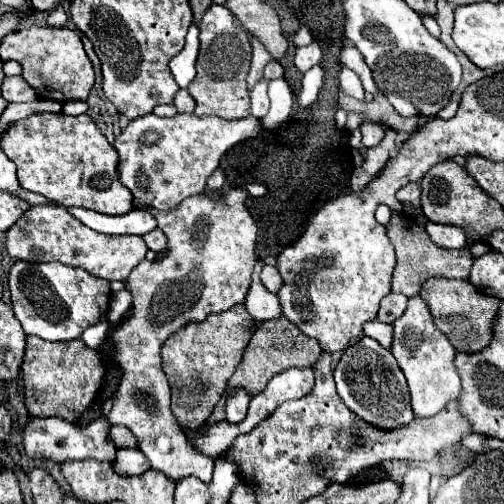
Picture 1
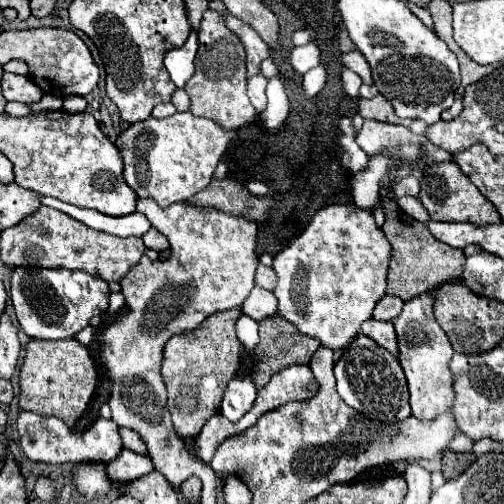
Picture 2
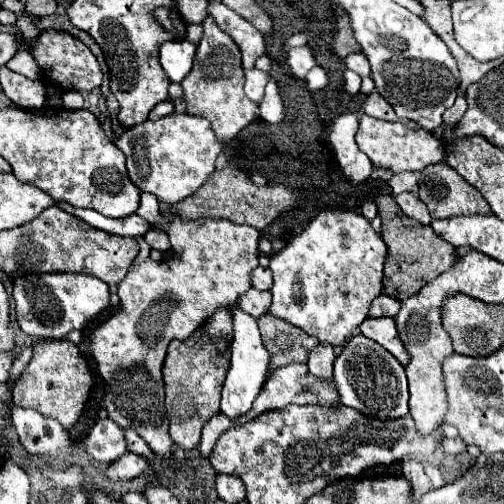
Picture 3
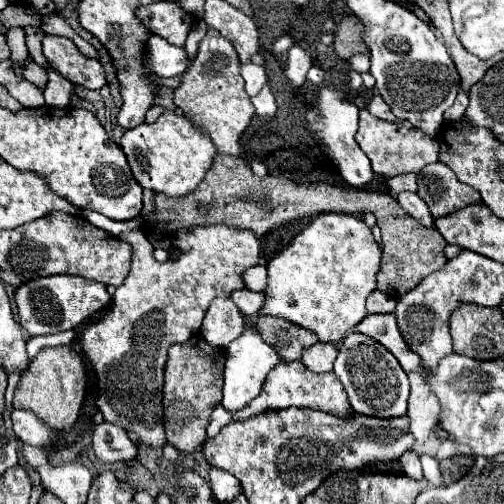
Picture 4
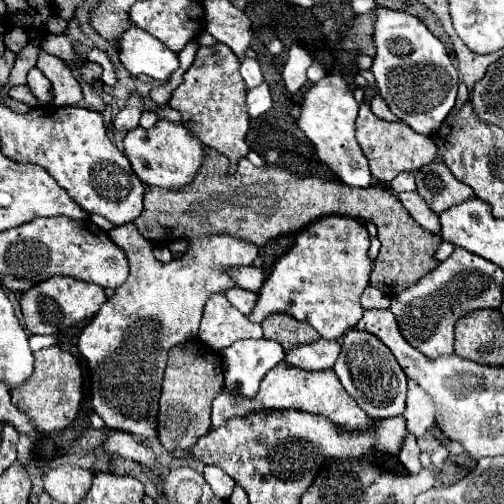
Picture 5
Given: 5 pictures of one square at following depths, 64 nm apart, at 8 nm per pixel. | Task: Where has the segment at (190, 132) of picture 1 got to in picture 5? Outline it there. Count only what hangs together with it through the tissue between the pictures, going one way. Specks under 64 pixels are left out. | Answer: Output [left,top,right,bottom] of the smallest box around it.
[124,120,204,188]

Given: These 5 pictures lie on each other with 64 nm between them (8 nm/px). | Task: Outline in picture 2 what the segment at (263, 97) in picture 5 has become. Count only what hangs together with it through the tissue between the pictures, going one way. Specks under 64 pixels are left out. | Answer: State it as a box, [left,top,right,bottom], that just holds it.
[260,78,286,128]

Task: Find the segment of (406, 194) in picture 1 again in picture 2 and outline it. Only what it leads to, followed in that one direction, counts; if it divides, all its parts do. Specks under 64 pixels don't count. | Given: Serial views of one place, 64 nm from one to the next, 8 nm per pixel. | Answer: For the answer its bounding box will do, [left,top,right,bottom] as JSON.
[392,176,420,198]

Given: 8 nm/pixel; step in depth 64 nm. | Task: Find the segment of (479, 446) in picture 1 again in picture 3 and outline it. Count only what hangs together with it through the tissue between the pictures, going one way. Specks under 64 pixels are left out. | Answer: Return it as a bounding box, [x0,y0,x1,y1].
[442,438,466,454]

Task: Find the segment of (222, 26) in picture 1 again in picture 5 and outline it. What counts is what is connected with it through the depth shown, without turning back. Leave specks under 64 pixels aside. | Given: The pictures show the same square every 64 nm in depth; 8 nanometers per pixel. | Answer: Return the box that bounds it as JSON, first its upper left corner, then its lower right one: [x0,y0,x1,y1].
[170,46,250,162]

